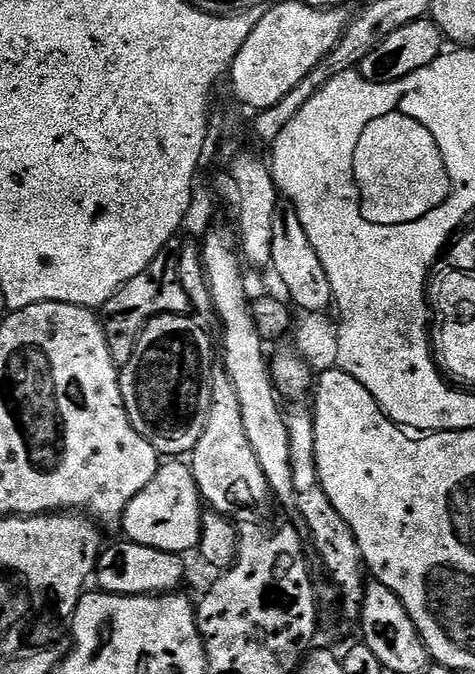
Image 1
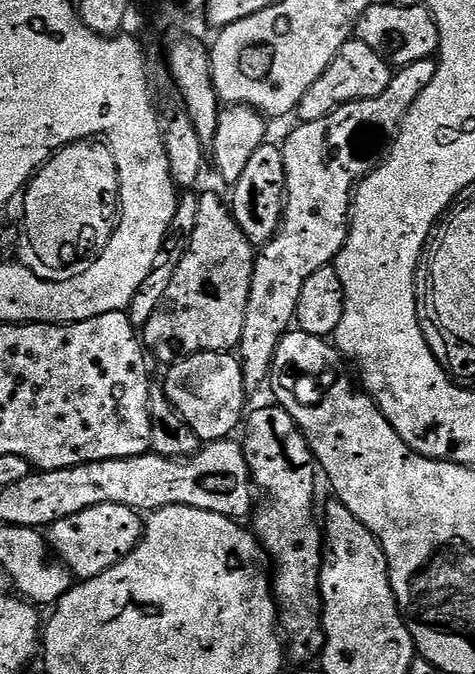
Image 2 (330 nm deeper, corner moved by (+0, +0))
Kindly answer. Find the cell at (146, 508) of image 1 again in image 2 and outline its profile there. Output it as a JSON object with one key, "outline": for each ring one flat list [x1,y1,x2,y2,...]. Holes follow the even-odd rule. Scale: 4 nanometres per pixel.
{"outline":[[103,504,57,520,50,528,50,547,67,564,73,577,89,580,110,570,119,560,126,559,143,534,141,513,126,506]]}

